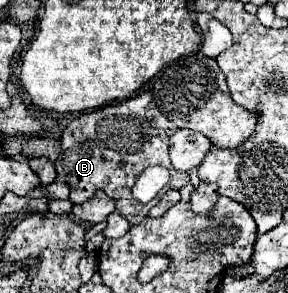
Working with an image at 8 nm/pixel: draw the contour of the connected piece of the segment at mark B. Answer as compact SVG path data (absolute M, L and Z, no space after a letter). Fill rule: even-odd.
M140 91L118 105L108 105L92 113L82 113L80 117L72 119L70 125L62 131L62 151L54 165L58 181L68 183L70 187L72 203L84 203L90 199L90 195L94 195L94 191L102 189L116 201L116 209L130 225L140 223L148 215L152 205L138 203L132 197L132 187L136 183L136 177L146 167L162 165L170 169L168 141L174 131L174 123L166 119L152 101L154 97L150 91ZM132 127L138 129L140 139L136 145L132 145L132 149L124 149L124 135L128 135Z

